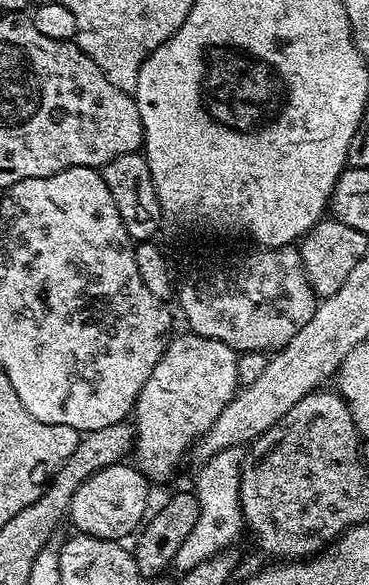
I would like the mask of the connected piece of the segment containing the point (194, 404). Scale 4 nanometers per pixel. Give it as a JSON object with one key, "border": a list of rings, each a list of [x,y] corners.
{"border":[[[177,334],[164,348],[154,373],[146,377],[146,385],[136,398],[134,463],[149,481],[168,479],[175,473],[184,454],[218,421],[218,413],[238,390],[238,353],[222,341],[183,334]]]}

